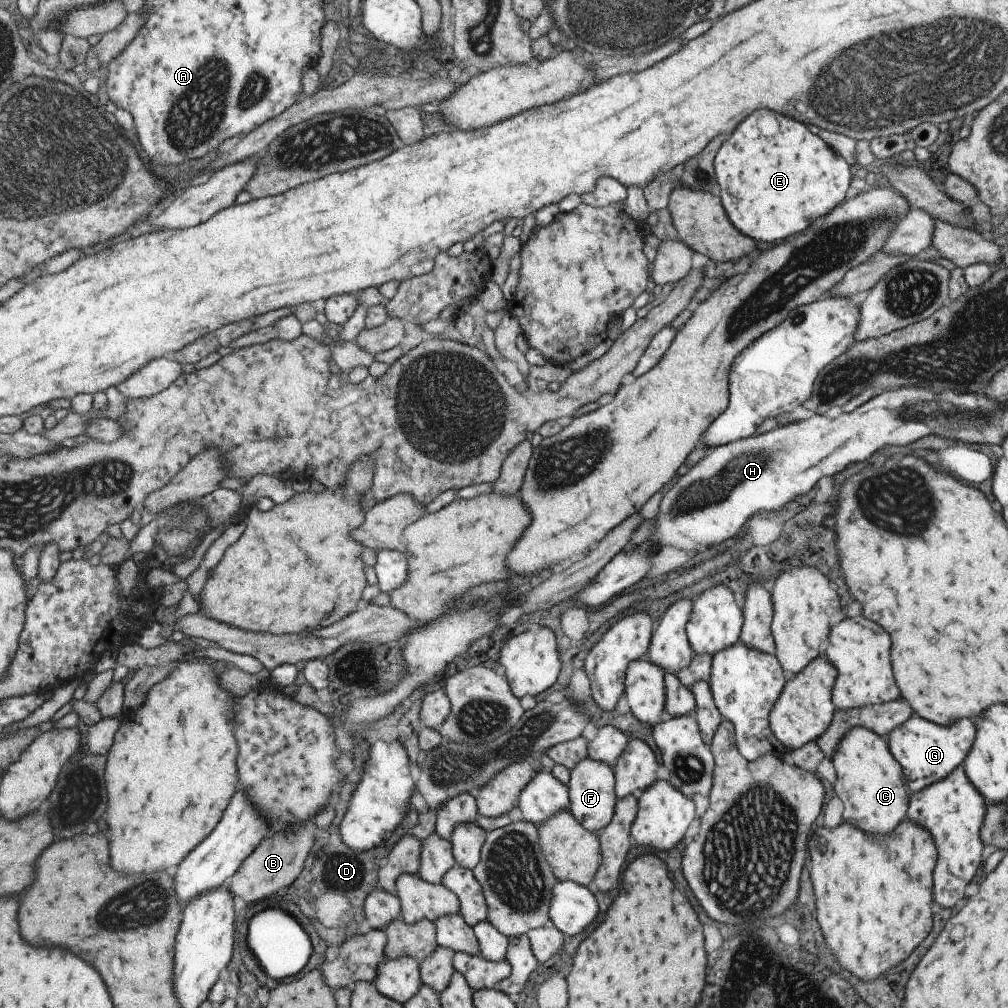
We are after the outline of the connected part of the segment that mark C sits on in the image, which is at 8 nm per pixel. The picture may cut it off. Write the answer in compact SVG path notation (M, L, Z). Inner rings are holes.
M862 726L850 728L833 749L831 762L835 770L834 793L843 804L843 820L867 834L887 834L906 816L910 788L899 763L888 749L886 738Z

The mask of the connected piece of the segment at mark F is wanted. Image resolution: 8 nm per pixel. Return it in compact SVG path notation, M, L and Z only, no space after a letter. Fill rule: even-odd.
M591 757L580 758L570 771L566 787L568 788L570 813L576 817L583 828L597 834L610 820L616 803L614 793L613 769L601 761Z

